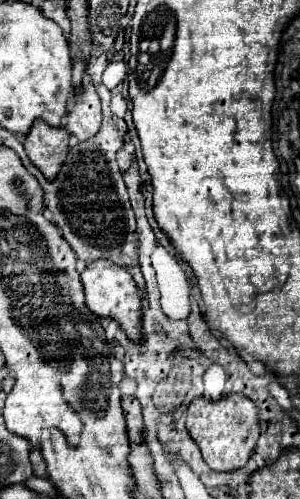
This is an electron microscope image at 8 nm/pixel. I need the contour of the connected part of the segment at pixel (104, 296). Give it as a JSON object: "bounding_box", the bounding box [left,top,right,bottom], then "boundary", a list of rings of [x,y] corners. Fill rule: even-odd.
{"bounding_box":[82,260,144,344],"boundary":[[[98,260],[82,272],[82,284],[84,284],[88,310],[92,310],[92,314],[98,316],[98,318],[116,320],[118,326],[126,332],[126,336],[134,344],[140,344],[142,338],[144,338],[144,332],[142,332],[142,302],[140,302],[138,286],[132,280],[130,272],[122,266],[114,266],[114,262],[110,262],[110,260]]]}

